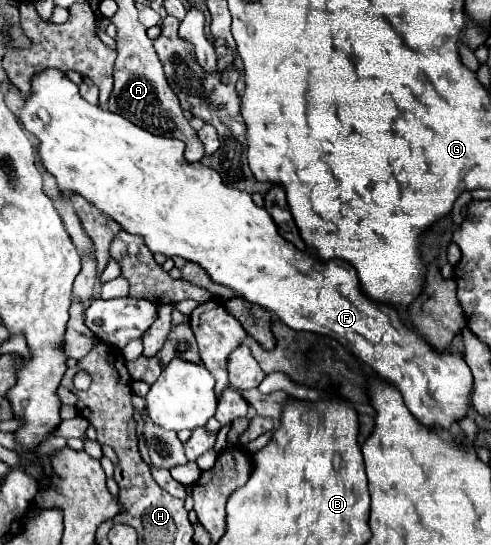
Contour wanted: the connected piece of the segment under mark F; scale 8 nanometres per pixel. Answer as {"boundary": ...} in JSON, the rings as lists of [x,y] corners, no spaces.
{"boundary":[[[46,68],[36,72],[30,84],[32,92],[26,96],[18,118],[24,130],[38,140],[40,162],[46,172],[56,178],[62,196],[80,194],[108,220],[120,224],[122,230],[142,236],[154,254],[160,252],[168,258],[180,256],[200,264],[216,284],[228,286],[248,302],[274,312],[288,324],[288,328],[316,332],[338,340],[342,346],[350,348],[354,356],[370,364],[380,378],[396,384],[408,410],[420,424],[450,430],[452,422],[466,416],[474,378],[464,358],[450,352],[438,354],[402,322],[394,308],[366,298],[360,290],[356,270],[348,262],[328,260],[322,264],[312,254],[304,256],[278,234],[274,220],[264,208],[258,208],[252,202],[250,194],[226,186],[218,172],[202,162],[186,162],[182,140],[154,136],[110,110],[88,104],[78,94],[78,86],[72,84],[64,72]]]}

